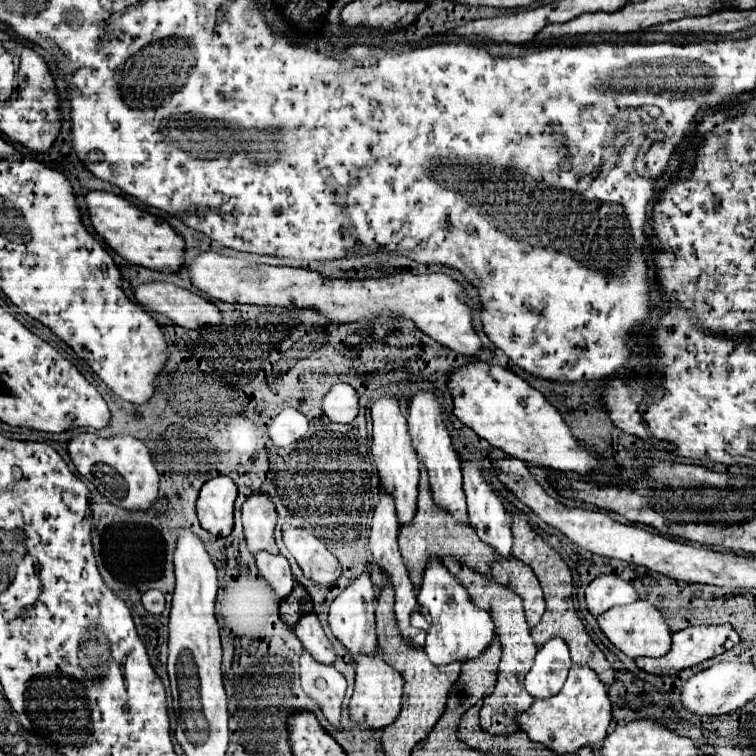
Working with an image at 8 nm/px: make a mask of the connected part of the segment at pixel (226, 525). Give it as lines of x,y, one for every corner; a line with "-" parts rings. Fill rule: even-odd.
212,477
200,489
196,501
196,513
200,527
210,531
212,535
226,537
234,527
234,501
238,489
230,477

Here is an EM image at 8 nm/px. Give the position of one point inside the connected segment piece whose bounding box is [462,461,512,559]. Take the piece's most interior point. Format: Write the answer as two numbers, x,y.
489,519

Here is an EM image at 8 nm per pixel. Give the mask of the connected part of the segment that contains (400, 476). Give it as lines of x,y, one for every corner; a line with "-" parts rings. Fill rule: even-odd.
382,397
372,405
372,421
374,421
374,441
372,441
372,457
378,467
380,487
392,495
396,505
396,515
400,527
404,523
412,523
412,515
416,513
416,495
418,495
418,479
420,479
420,463
412,449
412,441
408,435
408,421
400,409
400,403
394,397

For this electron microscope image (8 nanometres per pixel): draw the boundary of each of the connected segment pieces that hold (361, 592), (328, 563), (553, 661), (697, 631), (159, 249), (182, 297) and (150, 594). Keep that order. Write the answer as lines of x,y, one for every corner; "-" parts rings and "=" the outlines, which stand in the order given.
362,573
358,579
354,579
352,585
348,585
330,605
328,623
332,629
332,635
348,649
352,661
360,655
374,655
376,653
376,633
374,633
374,589
370,583
368,573
=
290,529
284,533
284,543
308,579
316,583
334,583
340,577
342,567
338,559
312,533
=
550,639
536,655
534,667
526,675
526,691
534,699
548,699
556,695
572,667
568,647
562,639
=
728,623
726,625
708,625
708,627
704,627
704,625
700,625
700,627
688,627
688,629
678,631
678,633
672,635
672,647
670,647
670,651
664,657
658,657
658,659
638,657
634,661
646,673
652,673
652,675
676,675
682,669
698,665
698,663
702,663
702,661
706,661
710,657
722,655
724,651
732,649
738,641
740,641
740,635
=
90,191
86,195
86,203
90,211
90,221
98,231
98,235
126,261
154,271
164,271
164,273
178,273
184,267
186,243
182,235
178,235
168,225
168,221
138,209
128,199
118,197
110,191
=
144,283
144,285
136,287
134,295
144,309
154,311
154,313
162,313
184,329
200,329
200,327
206,327
206,325
218,327
218,325
224,323
220,309
212,301
208,301
208,299
196,295
196,293
190,293
186,289
180,289
172,283
=
158,589
146,591
140,601
142,601
142,605
144,605
146,611
156,611
156,613
164,611
164,595
162,595
162,591
158,591

